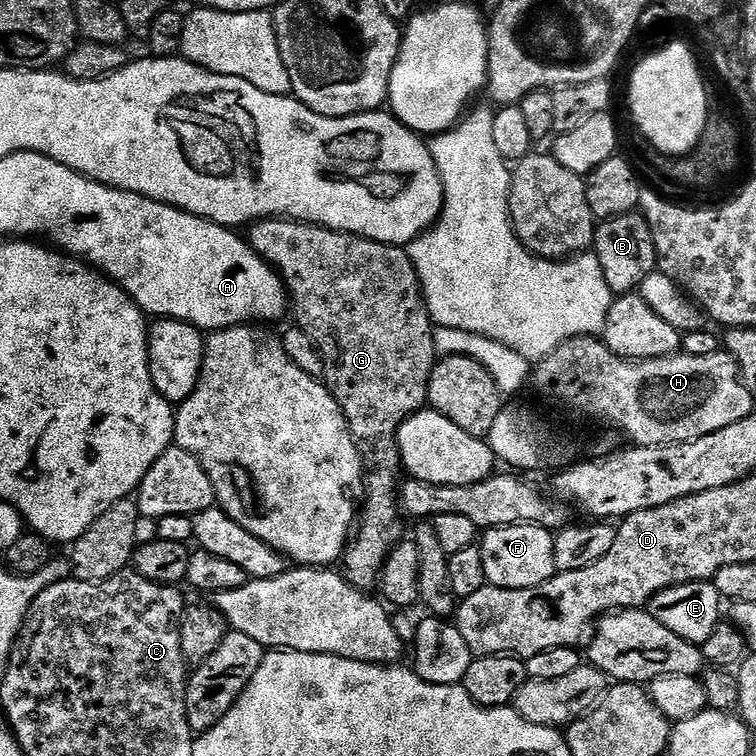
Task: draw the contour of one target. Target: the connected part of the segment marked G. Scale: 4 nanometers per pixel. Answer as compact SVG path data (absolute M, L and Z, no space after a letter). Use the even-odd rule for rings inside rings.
M265 218L257 220L255 224L247 229L246 239L251 244L252 249L259 256L264 257L273 268L279 272L280 277L284 279L284 286L288 289L290 297L291 315L296 315L295 323L302 330L306 330L306 334L310 334L310 338L314 338L314 342L318 346L318 350L324 359L324 375L323 383L326 385L332 397L338 402L338 406L344 411L346 422L352 431L352 437L356 439L356 445L360 451L360 456L364 460L364 471L366 473L366 495L362 501L362 515L358 520L358 527L355 529L354 535L349 539L342 557L342 575L350 581L360 592L371 593L373 589L380 583L380 575L386 566L386 558L390 558L390 554L405 539L404 520L405 513L402 511L400 502L400 486L402 483L402 465L400 463L400 446L398 444L398 434L400 428L415 412L421 411L428 404L428 387L430 386L430 378L432 371L438 359L436 355L436 347L434 346L434 325L432 323L432 315L428 313L428 304L424 301L424 291L420 285L420 279L416 273L414 262L408 257L407 251L403 247L395 244L383 244L382 242L374 242L367 240L361 236L355 236L349 232L335 232L329 228L324 228L321 224L305 224L303 220L286 220L283 218Z

